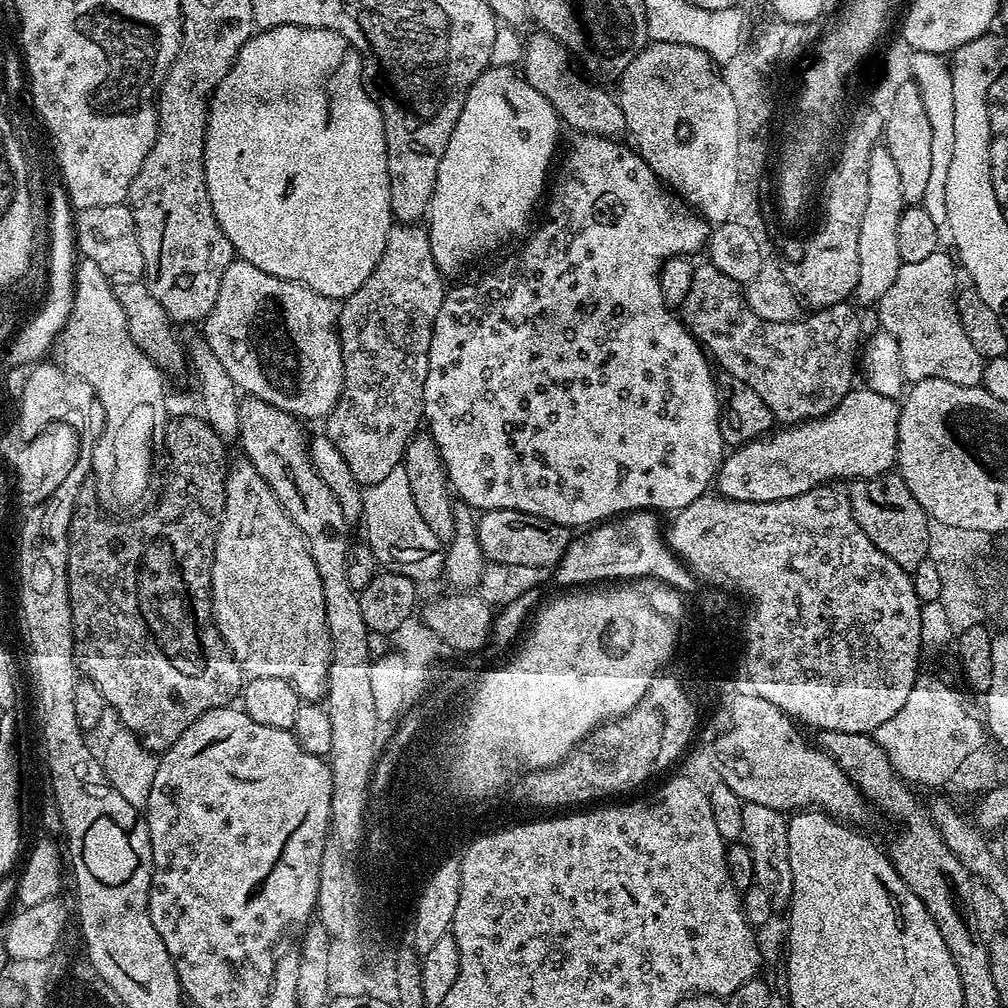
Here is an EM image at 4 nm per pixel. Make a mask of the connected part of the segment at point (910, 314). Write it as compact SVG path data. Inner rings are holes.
M937 250L922 262L901 263L898 278L894 278L890 290L886 290L886 294L882 294L882 298L878 302L878 308L880 308L879 327L890 333L898 342L901 370L904 372L905 381L915 382L930 378L942 378L946 382L954 382L958 386L974 388L983 381L986 360L966 334L964 323L960 320L958 296L956 300L956 268L958 272L958 264L953 257L952 260L944 253L944 250Z

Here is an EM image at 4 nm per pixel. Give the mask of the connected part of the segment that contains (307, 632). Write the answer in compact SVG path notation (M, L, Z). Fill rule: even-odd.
M241 462L241 464L233 463L228 473L228 481L226 482L226 494L224 495L224 516L220 519L220 528L216 532L216 546L212 554L212 619L216 622L216 629L219 630L220 636L223 638L224 643L228 645L230 651L232 651L232 657L240 664L245 673L249 677L254 676L269 676L270 678L282 678L283 680L289 680L294 686L294 690L300 695L301 701L304 702L316 702L325 695L328 687L328 673L332 664L332 646L330 642L330 634L328 633L326 622L326 602L324 601L324 595L322 594L322 578L318 574L318 566L314 562L314 558L310 554L308 549L308 542L304 539L304 536L300 531L296 529L296 523L289 518L287 510L280 505L280 499L274 494L274 490L269 486L267 482L263 480L258 474L258 470L250 463Z

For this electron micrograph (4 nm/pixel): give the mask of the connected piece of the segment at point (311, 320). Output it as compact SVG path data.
M239 258L233 259L230 266L222 274L222 282L218 286L218 298L210 310L208 319L203 321L202 331L204 337L208 339L210 350L218 354L218 362L226 366L226 374L235 382L237 389L241 393L257 400L265 400L266 403L274 408L279 408L282 412L290 412L297 418L304 416L319 416L324 418L334 410L334 406L340 401L340 395L344 389L344 359L340 349L340 333L338 331L338 304L337 301L320 296L314 290L310 290L305 284L295 284L293 280L279 280L274 278L274 274L266 274L266 270L258 270L250 262Z

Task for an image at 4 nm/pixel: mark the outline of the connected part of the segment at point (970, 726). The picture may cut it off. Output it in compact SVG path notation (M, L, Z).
M926 672L917 675L906 703L898 714L875 728L872 735L909 783L943 787L968 755L986 744L986 730L964 710L959 694L944 681Z

